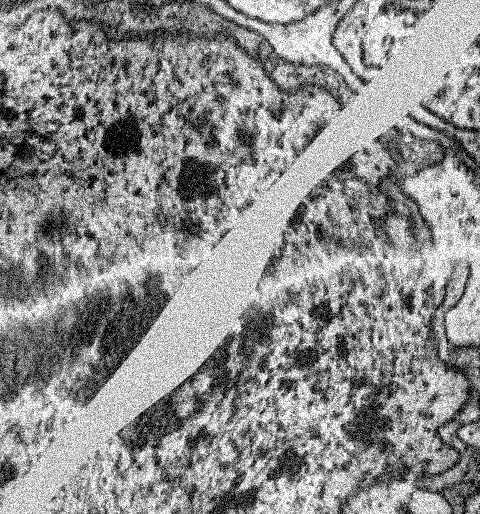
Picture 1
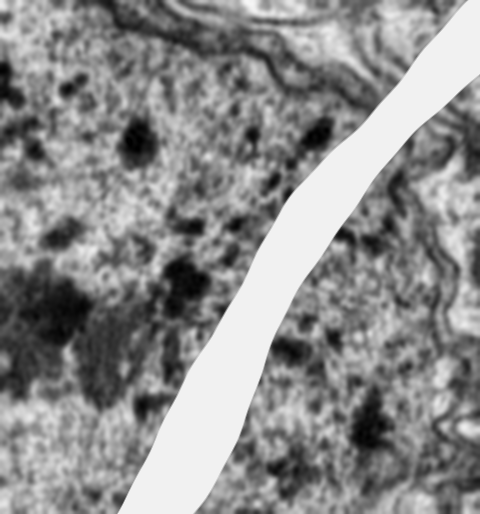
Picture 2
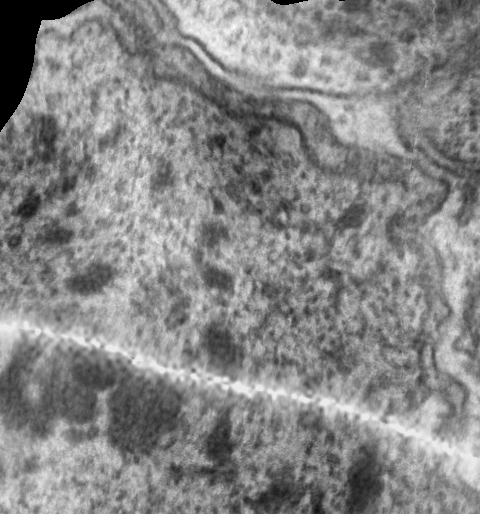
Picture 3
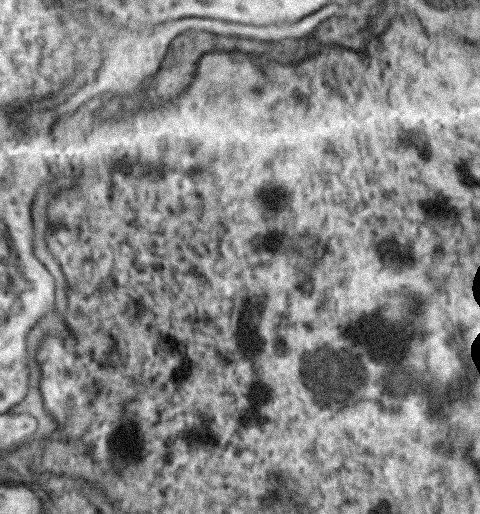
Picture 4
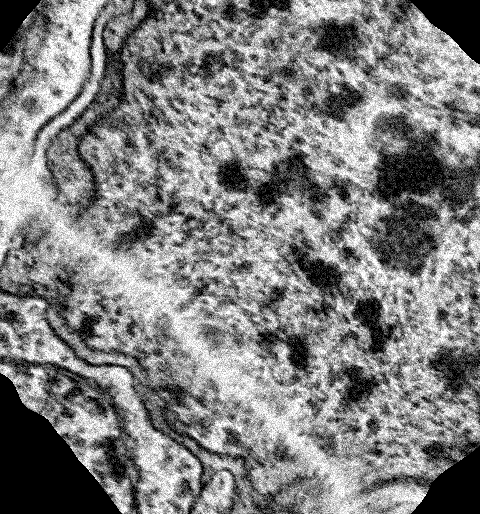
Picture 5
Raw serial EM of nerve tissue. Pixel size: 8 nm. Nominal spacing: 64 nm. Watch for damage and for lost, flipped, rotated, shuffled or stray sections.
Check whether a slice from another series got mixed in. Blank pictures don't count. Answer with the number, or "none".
none

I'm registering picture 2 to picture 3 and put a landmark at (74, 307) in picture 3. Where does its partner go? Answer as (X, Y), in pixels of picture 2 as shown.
(48, 266)

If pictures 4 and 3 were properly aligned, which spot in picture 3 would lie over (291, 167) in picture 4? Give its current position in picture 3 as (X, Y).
(199, 202)

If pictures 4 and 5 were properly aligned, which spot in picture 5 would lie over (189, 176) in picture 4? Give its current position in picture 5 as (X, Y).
(172, 213)

